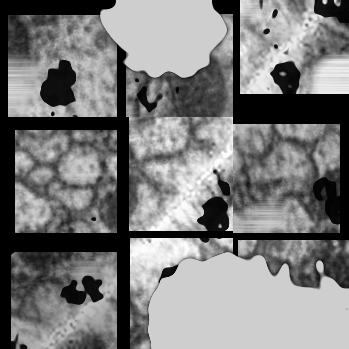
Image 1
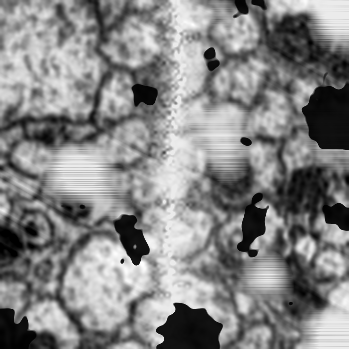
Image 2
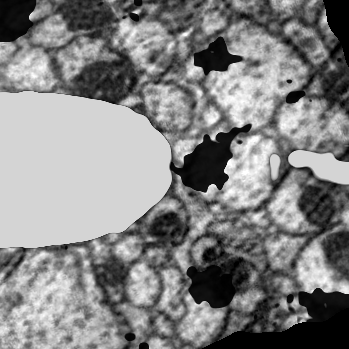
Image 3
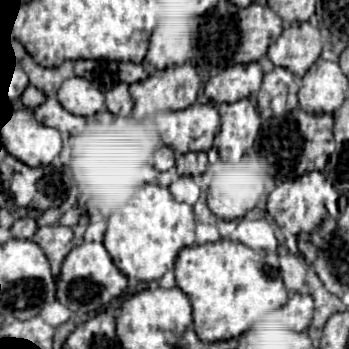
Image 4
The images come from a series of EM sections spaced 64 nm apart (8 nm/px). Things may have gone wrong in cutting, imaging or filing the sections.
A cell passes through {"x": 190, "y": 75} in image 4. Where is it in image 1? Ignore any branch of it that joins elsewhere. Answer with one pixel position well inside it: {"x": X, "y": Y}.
{"x": 167, "y": 133}

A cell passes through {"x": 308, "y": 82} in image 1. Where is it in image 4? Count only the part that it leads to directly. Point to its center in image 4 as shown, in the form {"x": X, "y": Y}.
{"x": 324, "y": 89}

